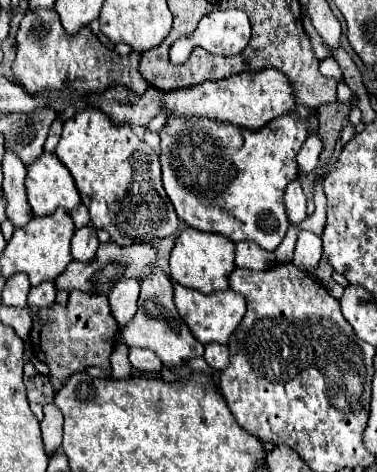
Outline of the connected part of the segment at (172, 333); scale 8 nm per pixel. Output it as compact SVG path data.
M152 265L152 273L140 281L138 311L132 317L132 321L126 325L122 337L128 347L146 347L156 351L166 367L182 365L186 359L200 357L204 353L204 345L200 345L200 341L192 337L188 325L184 325L182 317L176 313L174 285L160 265Z

